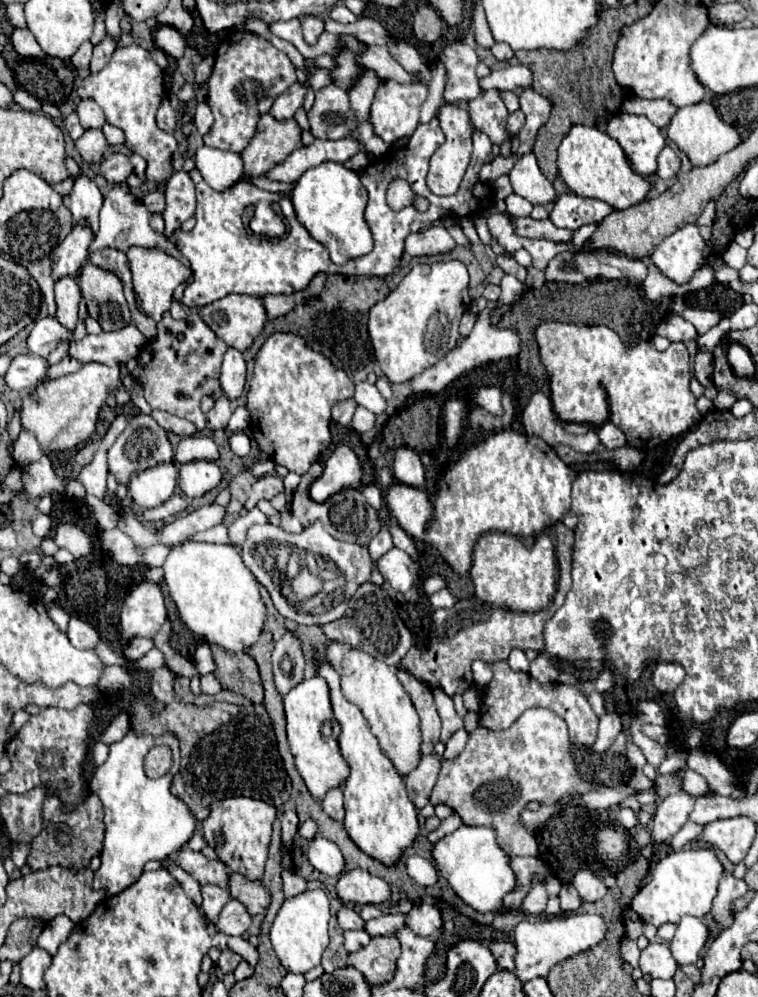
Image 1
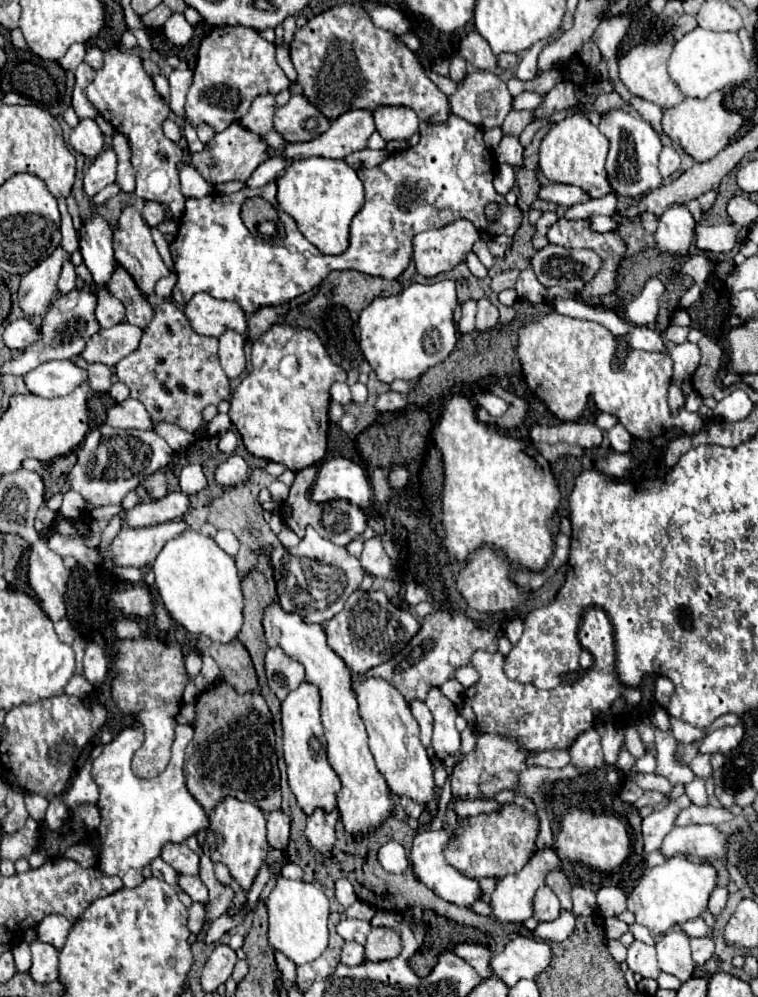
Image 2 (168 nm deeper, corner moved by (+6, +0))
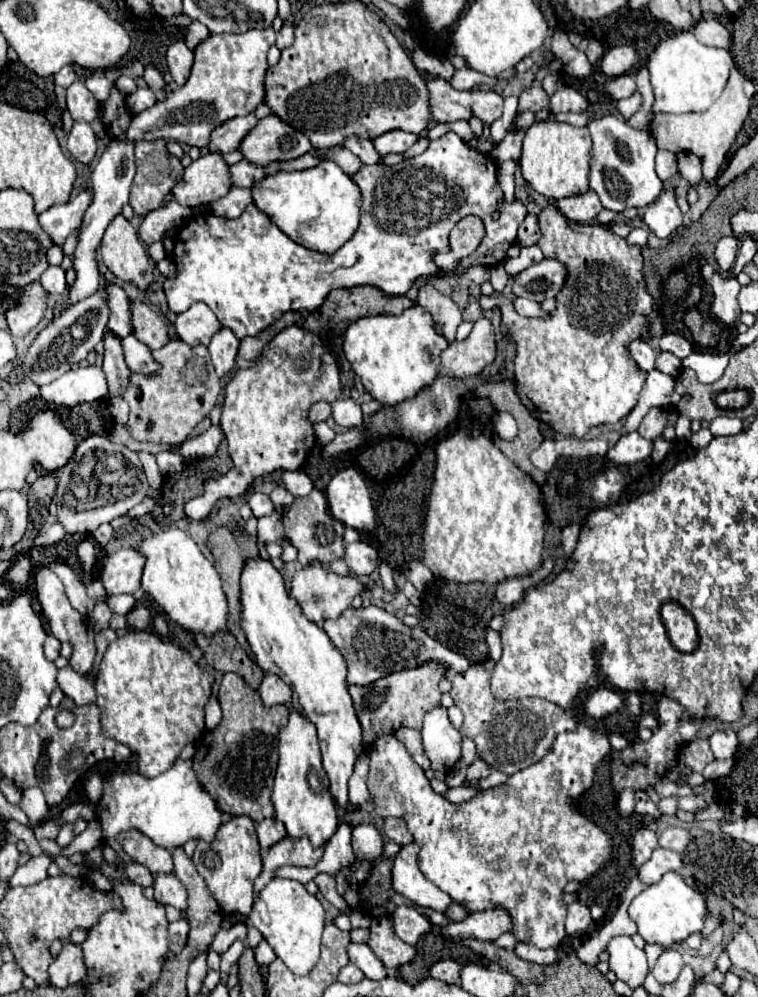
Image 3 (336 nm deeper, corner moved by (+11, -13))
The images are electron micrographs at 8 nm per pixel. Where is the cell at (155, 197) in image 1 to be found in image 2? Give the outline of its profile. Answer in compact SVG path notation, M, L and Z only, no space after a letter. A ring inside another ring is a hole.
M146 202L142 218L148 222L148 226L158 226L164 220L164 206L158 202Z

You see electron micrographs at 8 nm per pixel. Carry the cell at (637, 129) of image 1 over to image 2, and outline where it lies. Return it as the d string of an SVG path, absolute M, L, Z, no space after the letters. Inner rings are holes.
M610 110L602 114L598 128L610 140L606 174L614 194L636 198L662 186L662 176L658 172L658 154L662 150L662 140L646 120L642 120L640 116L632 116L626 110Z

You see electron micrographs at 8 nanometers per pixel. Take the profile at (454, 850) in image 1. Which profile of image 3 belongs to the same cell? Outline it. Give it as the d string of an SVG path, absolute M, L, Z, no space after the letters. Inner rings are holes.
M403 845L393 859L393 889L413 903L445 913L453 899L433 885L419 869L419 845Z

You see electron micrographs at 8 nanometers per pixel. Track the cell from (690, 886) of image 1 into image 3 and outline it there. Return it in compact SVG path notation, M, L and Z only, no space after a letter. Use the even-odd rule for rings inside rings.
M673 871L665 873L659 883L645 887L629 905L629 917L637 923L637 933L645 939L645 943L657 943L663 947L681 943L691 933L701 931L705 915L707 907L703 895L689 887L683 877Z

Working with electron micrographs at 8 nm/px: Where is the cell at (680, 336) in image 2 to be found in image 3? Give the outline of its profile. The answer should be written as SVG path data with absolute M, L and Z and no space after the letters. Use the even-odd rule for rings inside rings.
M665 351L665 353L661 353L657 357L657 369L661 373L667 373L667 375L673 375L675 377L679 373L679 369L681 369L681 359L677 355Z

